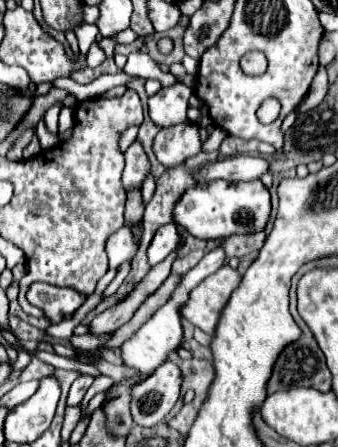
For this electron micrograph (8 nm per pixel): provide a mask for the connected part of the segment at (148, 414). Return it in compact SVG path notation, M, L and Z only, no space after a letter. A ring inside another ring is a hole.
M165 362L143 384L131 388L131 416L139 426L155 426L175 406L181 388L181 372Z

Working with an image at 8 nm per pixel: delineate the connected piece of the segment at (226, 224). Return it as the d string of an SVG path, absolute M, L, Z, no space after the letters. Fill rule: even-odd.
M215 180L211 184L195 184L185 190L173 210L173 222L187 230L195 238L215 240L233 234L249 234L265 228L271 212L269 190L259 182L225 182Z

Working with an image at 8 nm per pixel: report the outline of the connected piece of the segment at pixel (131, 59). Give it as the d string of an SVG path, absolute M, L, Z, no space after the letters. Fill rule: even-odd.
M133 52L127 56L127 64L125 64L123 72L129 76L157 78L157 80L161 80L163 86L171 86L173 82L177 82L173 74L165 74L151 56L142 52Z

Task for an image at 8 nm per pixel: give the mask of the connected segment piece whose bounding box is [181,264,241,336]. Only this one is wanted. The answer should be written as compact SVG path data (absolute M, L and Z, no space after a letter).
M225 264L191 290L189 300L181 306L183 318L213 336L221 310L229 300L229 290L235 290L239 282L241 276L237 274L237 270Z

